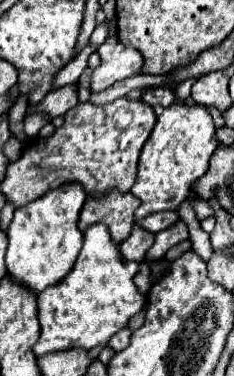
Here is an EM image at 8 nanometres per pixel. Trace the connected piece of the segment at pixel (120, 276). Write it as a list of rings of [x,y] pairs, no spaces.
[[[103,223],[91,225],[73,271],[59,285],[45,289],[37,297],[41,337],[33,347],[35,355],[43,357],[73,347],[93,349],[97,345],[107,345],[107,341],[145,305],[145,295],[141,295],[133,283],[138,269],[138,262],[127,261],[119,253],[119,247],[113,245],[109,229]]]

